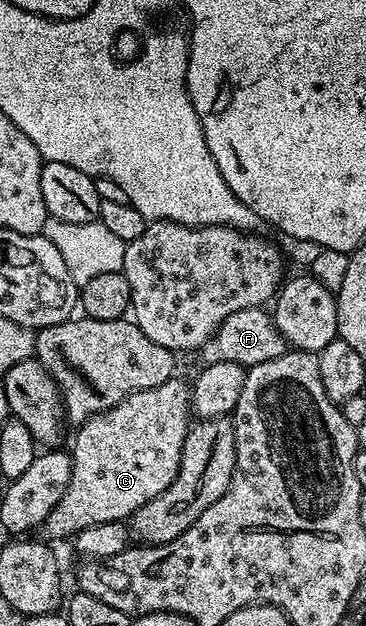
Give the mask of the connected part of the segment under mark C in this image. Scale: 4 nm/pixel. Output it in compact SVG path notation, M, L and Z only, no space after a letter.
M180 377L168 378L155 388L147 388L127 396L110 410L91 416L76 427L71 449L71 480L59 500L51 510L47 520L41 525L41 532L50 541L61 537L73 538L81 530L108 522L122 522L132 519L133 513L143 504L155 500L175 480L181 467L185 437L191 429L191 386L188 381L180 382Z

